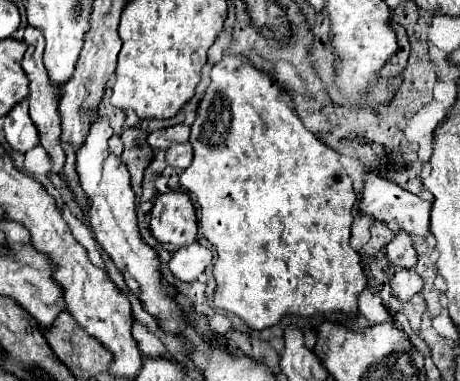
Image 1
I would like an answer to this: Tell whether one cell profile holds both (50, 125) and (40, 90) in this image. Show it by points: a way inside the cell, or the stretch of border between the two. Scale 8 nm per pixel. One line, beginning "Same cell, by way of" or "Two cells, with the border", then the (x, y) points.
Same cell, by way of (48, 107)

